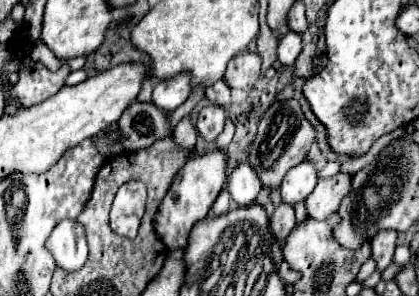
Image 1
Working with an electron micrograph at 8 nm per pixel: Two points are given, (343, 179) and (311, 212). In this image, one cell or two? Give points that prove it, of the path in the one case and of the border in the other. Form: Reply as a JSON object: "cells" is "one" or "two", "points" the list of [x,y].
{"cells":"one","points":[[332,196],[313,212]]}

